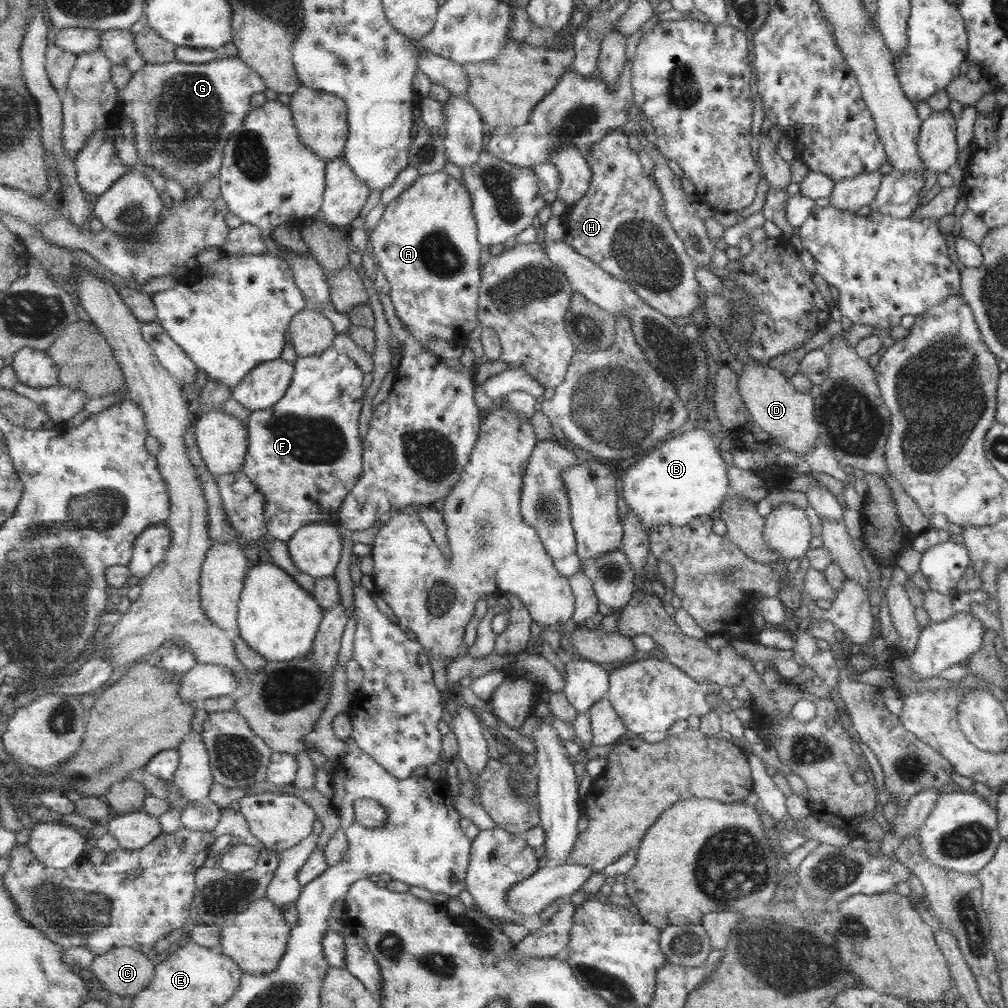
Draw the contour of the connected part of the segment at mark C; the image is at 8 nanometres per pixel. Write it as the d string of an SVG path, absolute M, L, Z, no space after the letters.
M121 947L97 955L88 969L105 990L119 997L133 997L153 982L156 961L140 950Z

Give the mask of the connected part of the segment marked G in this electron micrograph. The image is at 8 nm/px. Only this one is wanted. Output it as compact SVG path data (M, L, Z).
M221 55L220 58L205 64L181 61L151 63L132 75L129 84L118 91L117 105L111 115L114 120L127 120L135 130L135 144L139 153L140 165L150 167L163 178L176 180L184 190L201 186L216 177L220 180L225 148L232 135L243 129L245 120L252 112L251 96L265 92L268 85L264 78L243 59Z

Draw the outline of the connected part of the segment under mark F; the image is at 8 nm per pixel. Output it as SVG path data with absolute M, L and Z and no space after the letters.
M336 346L328 348L324 353L313 356L298 357L294 362L296 366L292 386L289 386L288 393L272 409L252 411L248 419L249 429L249 448L245 457L245 474L259 487L259 490L266 498L266 525L269 536L286 543L293 538L293 535L304 526L311 523L323 523L336 521L340 506L348 494L354 489L354 486L362 478L364 473L364 440L361 440L359 434L359 416L361 416L361 406L365 398L366 389L363 388L365 382L365 373L360 366L357 366L355 359L351 358L343 351L339 351Z

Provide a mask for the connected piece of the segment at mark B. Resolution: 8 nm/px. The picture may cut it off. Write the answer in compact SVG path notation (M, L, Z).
M699 426L650 450L622 476L622 497L627 508L641 517L647 529L659 525L685 526L692 518L711 514L728 495L726 464L717 449L709 430Z

